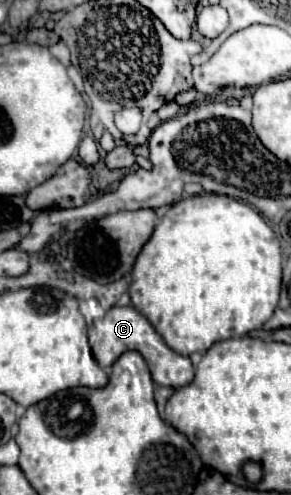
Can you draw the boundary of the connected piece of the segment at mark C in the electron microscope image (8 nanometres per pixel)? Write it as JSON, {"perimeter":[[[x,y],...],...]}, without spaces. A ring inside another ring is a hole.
{"perimeter":[[[114,306],[112,310],[106,312],[106,316],[102,320],[96,320],[92,324],[92,330],[88,332],[90,338],[90,348],[92,354],[96,358],[96,362],[102,368],[108,368],[116,362],[116,358],[126,352],[126,350],[136,350],[144,356],[144,360],[148,362],[148,368],[152,372],[152,380],[160,386],[170,386],[170,388],[182,388],[186,384],[192,382],[194,378],[194,366],[190,362],[188,356],[176,354],[172,348],[166,346],[166,342],[162,340],[162,336],[154,330],[154,326],[148,322],[148,318],[144,318],[138,310],[134,310],[132,306],[120,308]]]}

